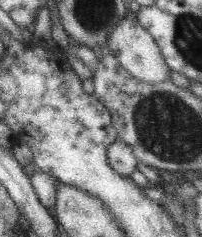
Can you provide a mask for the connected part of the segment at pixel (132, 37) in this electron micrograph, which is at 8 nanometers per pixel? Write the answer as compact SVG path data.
M125 16L120 19L108 33L104 45L110 49L120 66L138 81L158 84L160 81L170 79L170 68L166 66L158 45L154 42L152 35L138 23L136 16Z

